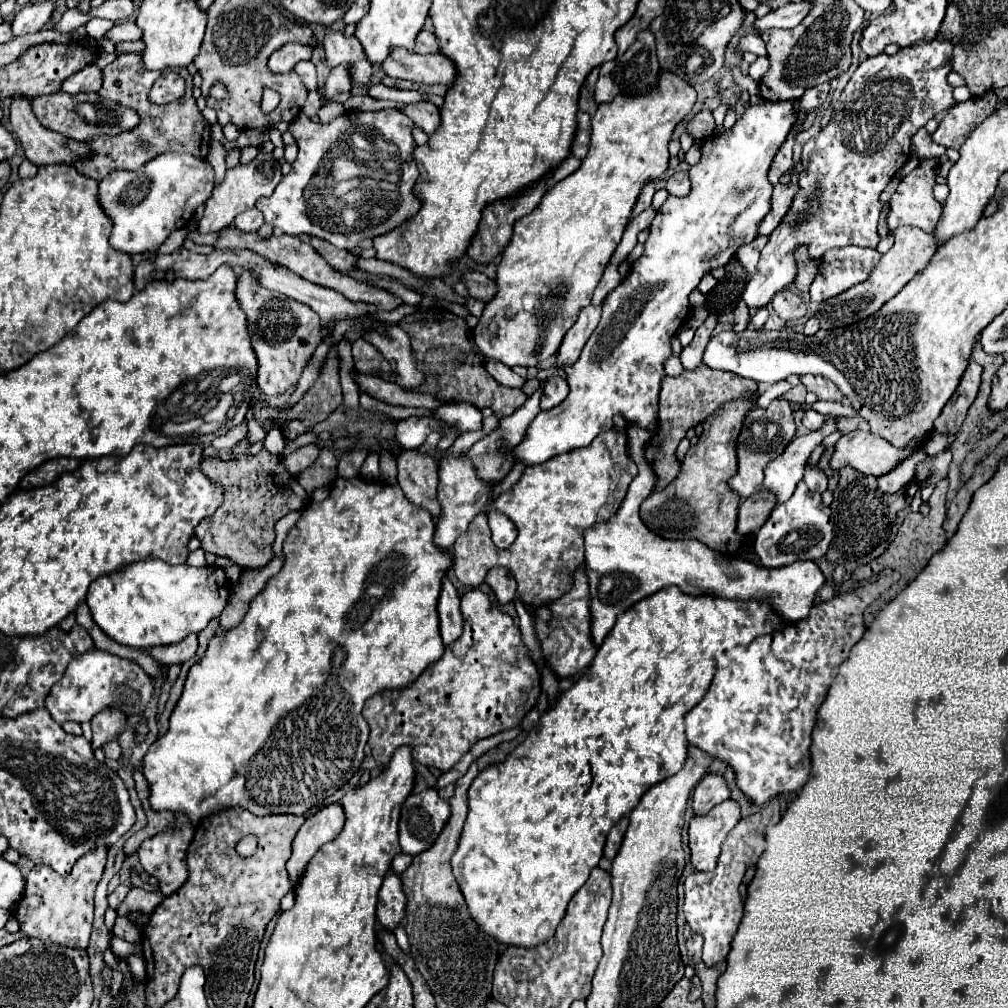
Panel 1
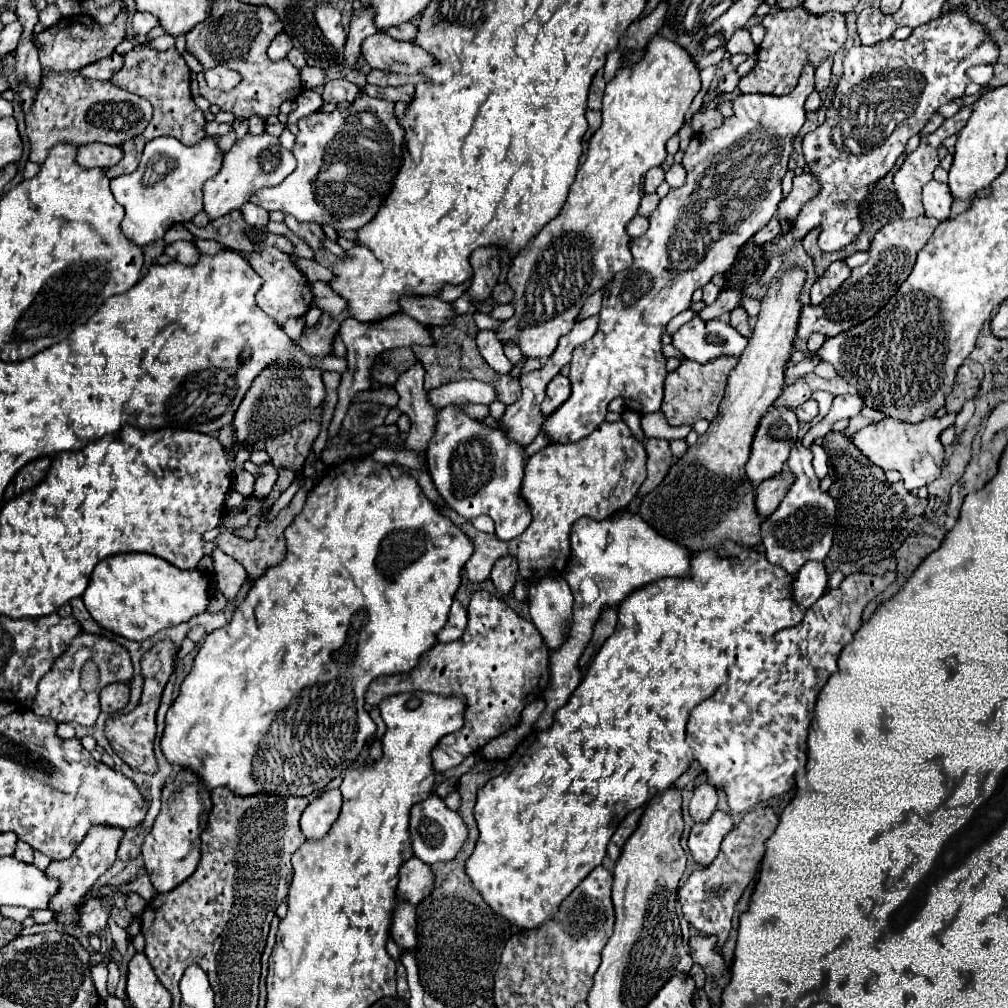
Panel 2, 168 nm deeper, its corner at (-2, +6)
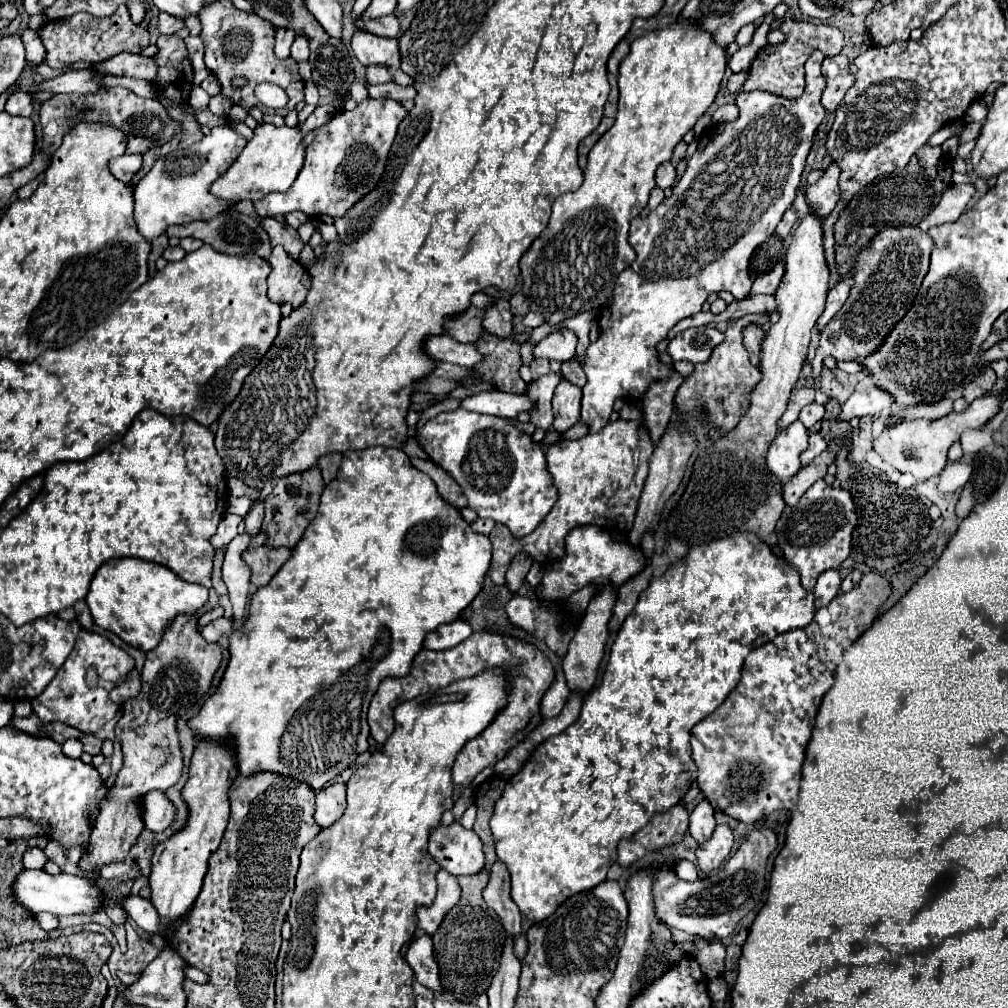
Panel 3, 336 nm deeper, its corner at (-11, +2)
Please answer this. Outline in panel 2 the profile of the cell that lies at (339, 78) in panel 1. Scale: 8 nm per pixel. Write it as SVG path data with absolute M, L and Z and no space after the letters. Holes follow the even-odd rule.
M364 6L360 10L352 10L352 18L350 18L350 30L348 30L348 42L344 48L344 70L352 70L356 58L360 56L360 44L364 38L376 34L378 28L374 24L374 8L372 6Z

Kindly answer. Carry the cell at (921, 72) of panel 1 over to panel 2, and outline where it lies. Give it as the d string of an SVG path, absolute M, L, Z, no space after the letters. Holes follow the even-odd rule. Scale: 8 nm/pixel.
M964 6L944 10L936 20L918 26L906 40L888 38L876 42L874 46L850 48L844 56L844 74L838 80L834 98L826 110L824 124L806 134L802 140L804 158L812 174L816 174L820 180L820 194L812 198L808 204L804 204L800 216L794 220L788 234L778 238L776 244L764 244L764 258L768 260L770 254L774 252L782 256L786 248L804 238L816 226L822 226L818 244L824 252L836 252L854 242L862 230L858 206L864 200L864 196L868 196L868 186L890 172L896 158L904 152L908 138L918 134L940 106L952 102L954 98L964 96L964 90L970 84L970 78L966 76L966 70L970 66L996 64L996 60L998 60L996 42L990 38L990 32L982 24L968 18Z

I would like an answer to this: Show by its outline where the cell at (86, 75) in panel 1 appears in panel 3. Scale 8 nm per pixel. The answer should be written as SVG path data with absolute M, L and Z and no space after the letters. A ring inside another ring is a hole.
M123 52L105 62L99 62L93 66L93 70L99 70L101 74L111 74L111 76L143 78L147 82L153 82L153 78L157 76L157 66L153 64L151 58L145 58L139 54L129 54L129 52Z

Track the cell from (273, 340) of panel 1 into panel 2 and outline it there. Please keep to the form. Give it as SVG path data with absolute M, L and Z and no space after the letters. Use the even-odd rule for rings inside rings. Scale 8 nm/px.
M264 248L262 252L252 252L250 266L262 276L264 284L256 294L256 304L276 320L276 324L284 324L292 316L304 316L312 304L312 292L304 274L292 264L290 256L280 252L278 248Z

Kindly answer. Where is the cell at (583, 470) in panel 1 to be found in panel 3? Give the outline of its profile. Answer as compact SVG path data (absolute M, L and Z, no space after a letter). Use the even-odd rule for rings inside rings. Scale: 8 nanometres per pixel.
M617 420L609 422L601 432L587 434L579 440L559 440L547 450L547 472L553 478L553 486L559 492L559 500L537 526L537 530L523 540L513 538L511 532L497 524L489 534L493 544L493 560L489 568L489 578L495 584L505 582L505 572L513 556L527 550L535 562L555 564L565 556L565 538L575 526L595 524L601 528L619 526L621 534L627 534L633 526L637 500L641 498L641 488L645 486L647 460L653 454L653 442L647 428L637 420ZM635 458L641 458L635 464Z

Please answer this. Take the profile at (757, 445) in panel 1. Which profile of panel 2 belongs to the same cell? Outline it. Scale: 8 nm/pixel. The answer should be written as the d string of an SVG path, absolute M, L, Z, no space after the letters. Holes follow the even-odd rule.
M772 406L762 418L752 442L752 454L746 464L746 474L754 482L762 482L780 474L792 444L798 440L798 420L788 408Z

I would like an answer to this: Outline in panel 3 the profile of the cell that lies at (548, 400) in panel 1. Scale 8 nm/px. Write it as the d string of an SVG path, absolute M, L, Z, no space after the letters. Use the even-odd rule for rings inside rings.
M561 380L553 396L553 414L555 414L553 428L557 432L565 432L573 424L577 424L579 406L581 406L581 388L567 380Z

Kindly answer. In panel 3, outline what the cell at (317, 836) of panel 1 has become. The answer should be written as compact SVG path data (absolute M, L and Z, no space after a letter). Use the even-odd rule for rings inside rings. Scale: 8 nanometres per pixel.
M329 784L317 794L317 808L315 808L315 820L321 828L329 828L339 820L339 816L345 812L345 786L343 784Z

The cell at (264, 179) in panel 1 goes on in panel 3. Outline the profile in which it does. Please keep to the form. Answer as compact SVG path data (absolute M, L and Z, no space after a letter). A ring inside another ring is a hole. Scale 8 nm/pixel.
M259 124L255 128L255 136L247 142L233 166L211 184L213 196L225 202L241 202L253 200L253 192L259 192L259 200L271 192L285 192L295 182L303 166L305 146L301 144L301 138L303 134L297 128Z

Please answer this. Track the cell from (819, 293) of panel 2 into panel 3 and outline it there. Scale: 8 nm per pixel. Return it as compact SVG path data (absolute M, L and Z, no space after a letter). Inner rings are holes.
M845 278L845 280L837 282L837 284L829 290L827 302L825 302L825 310L823 310L823 314L819 316L819 320L817 320L817 328L819 328L819 330L821 330L821 328L837 314L837 310L845 304L851 286L853 286L853 278Z

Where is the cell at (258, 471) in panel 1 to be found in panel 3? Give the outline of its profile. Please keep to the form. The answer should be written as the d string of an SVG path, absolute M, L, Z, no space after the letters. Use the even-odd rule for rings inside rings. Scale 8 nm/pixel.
M247 548L241 556L251 568L251 582L255 586L265 586L291 558L291 548Z

